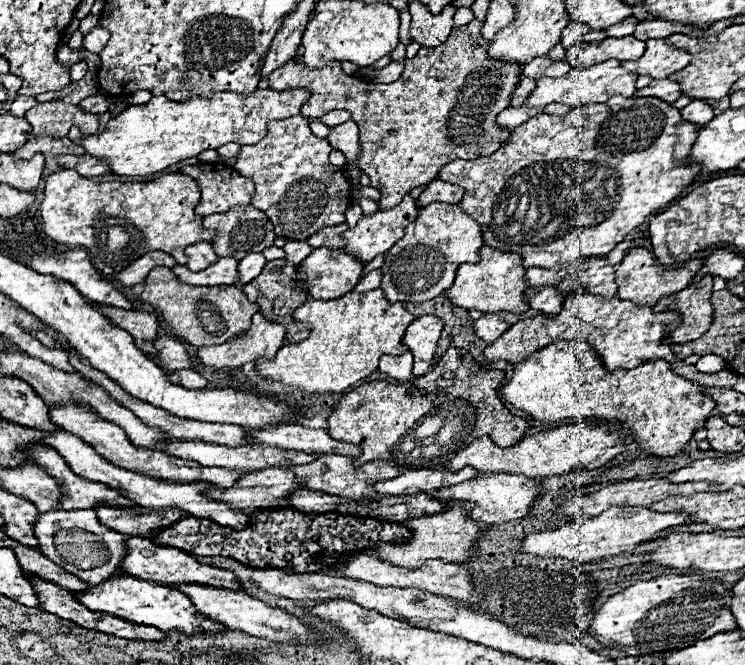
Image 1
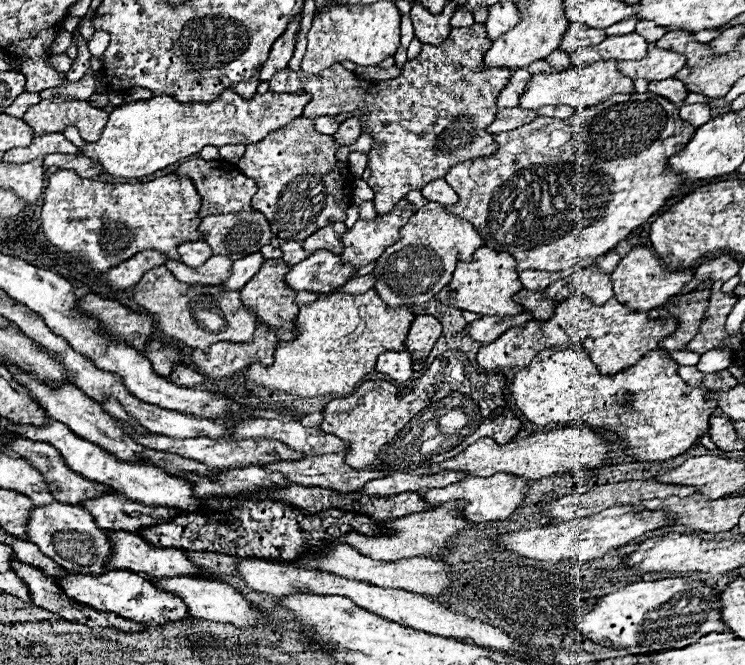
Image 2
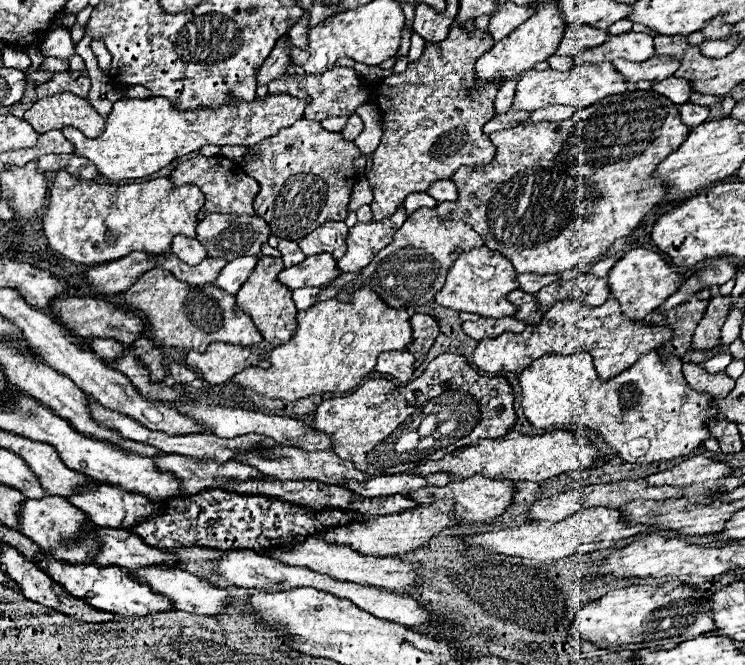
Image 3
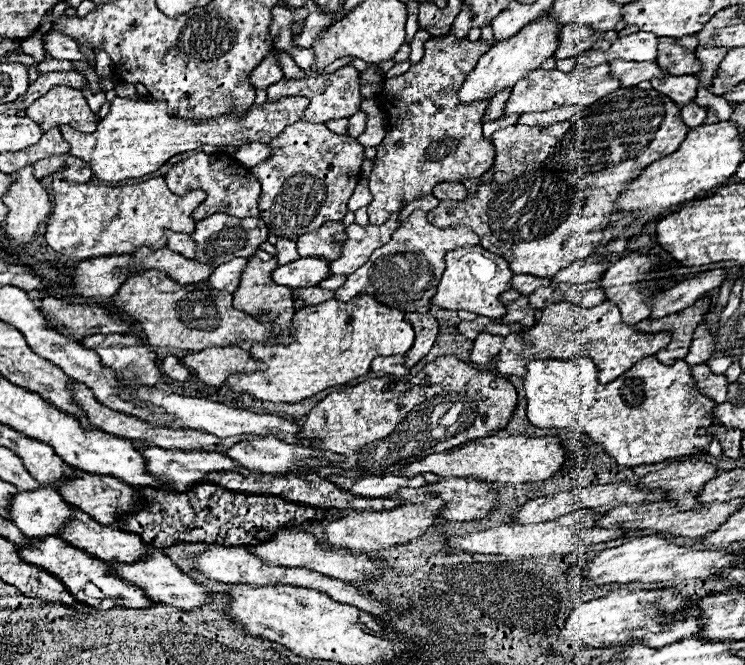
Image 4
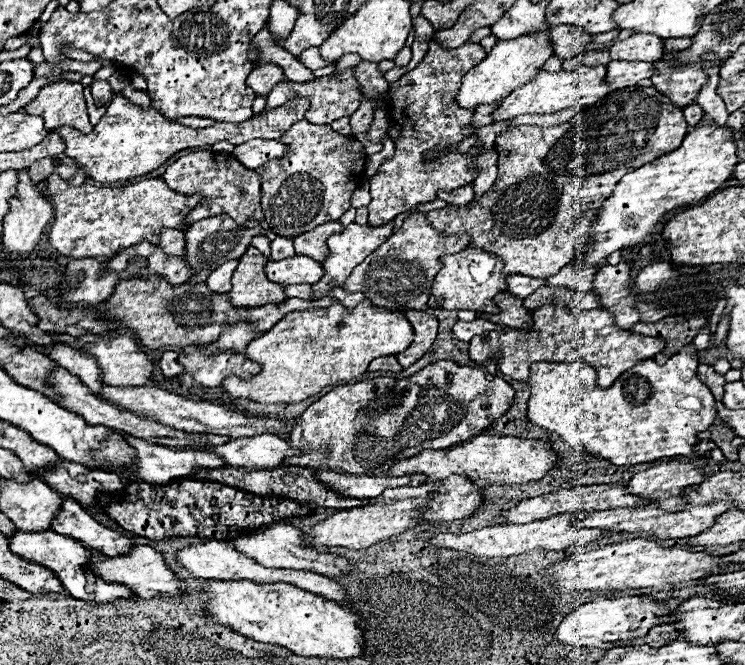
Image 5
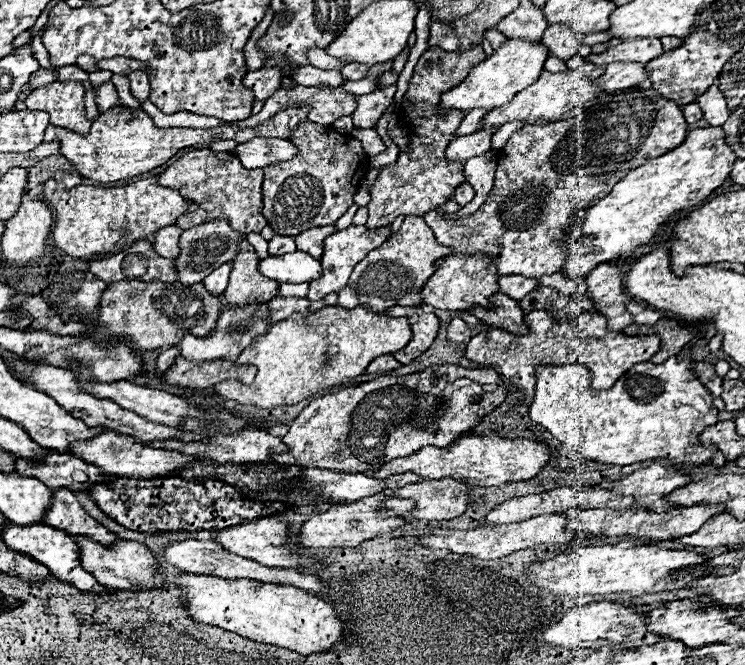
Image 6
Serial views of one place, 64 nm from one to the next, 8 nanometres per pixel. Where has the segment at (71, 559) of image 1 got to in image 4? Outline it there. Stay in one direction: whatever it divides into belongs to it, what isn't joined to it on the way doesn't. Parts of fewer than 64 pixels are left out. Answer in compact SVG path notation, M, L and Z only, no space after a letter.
M38 488L34 492L18 492L18 496L14 496L14 502L10 504L10 516L26 538L44 540L46 536L60 536L60 530L74 516L74 508L66 504L54 488Z

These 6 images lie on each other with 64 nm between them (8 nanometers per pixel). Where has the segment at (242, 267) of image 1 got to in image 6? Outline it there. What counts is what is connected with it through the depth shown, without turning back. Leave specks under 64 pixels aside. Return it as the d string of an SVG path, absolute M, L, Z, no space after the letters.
M230 262L222 264L220 268L216 268L216 270L214 270L206 280L204 280L206 290L208 290L208 292L214 292L216 296L220 296L220 294L226 290L226 286L228 286L230 270L232 270L232 264L230 264Z

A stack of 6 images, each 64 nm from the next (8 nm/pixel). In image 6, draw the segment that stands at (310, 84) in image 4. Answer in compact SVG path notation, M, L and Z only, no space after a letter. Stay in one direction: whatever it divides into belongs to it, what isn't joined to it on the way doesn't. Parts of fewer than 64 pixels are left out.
M294 84L292 88L284 88L280 86L264 104L262 112L256 114L256 116L250 116L250 120L246 122L234 122L238 128L252 128L252 126L258 126L260 122L268 120L270 116L274 116L278 110L282 110L284 106L298 106L298 104L310 104L310 112L308 112L308 120L312 122L318 122L322 126L330 126L334 120L342 118L344 115L350 115L356 110L355 102L356 94L344 90L344 84L336 86L336 88L328 88L328 86L300 86L300 84Z

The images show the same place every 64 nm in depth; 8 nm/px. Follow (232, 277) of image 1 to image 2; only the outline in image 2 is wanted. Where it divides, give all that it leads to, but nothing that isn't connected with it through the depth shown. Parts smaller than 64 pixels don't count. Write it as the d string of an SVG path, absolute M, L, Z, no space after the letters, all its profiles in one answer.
M212 256L200 268L190 268L190 266L182 264L182 262L170 260L170 264L166 264L166 268L180 282L186 282L186 284L204 284L204 286L218 286L218 284L224 284L224 280L230 278L232 260L228 256Z

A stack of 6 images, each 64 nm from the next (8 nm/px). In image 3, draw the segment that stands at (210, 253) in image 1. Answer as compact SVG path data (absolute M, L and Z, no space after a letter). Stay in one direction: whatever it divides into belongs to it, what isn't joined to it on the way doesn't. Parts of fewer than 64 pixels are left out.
M176 236L172 240L172 252L186 264L200 264L208 256L206 248L198 240L186 236Z

